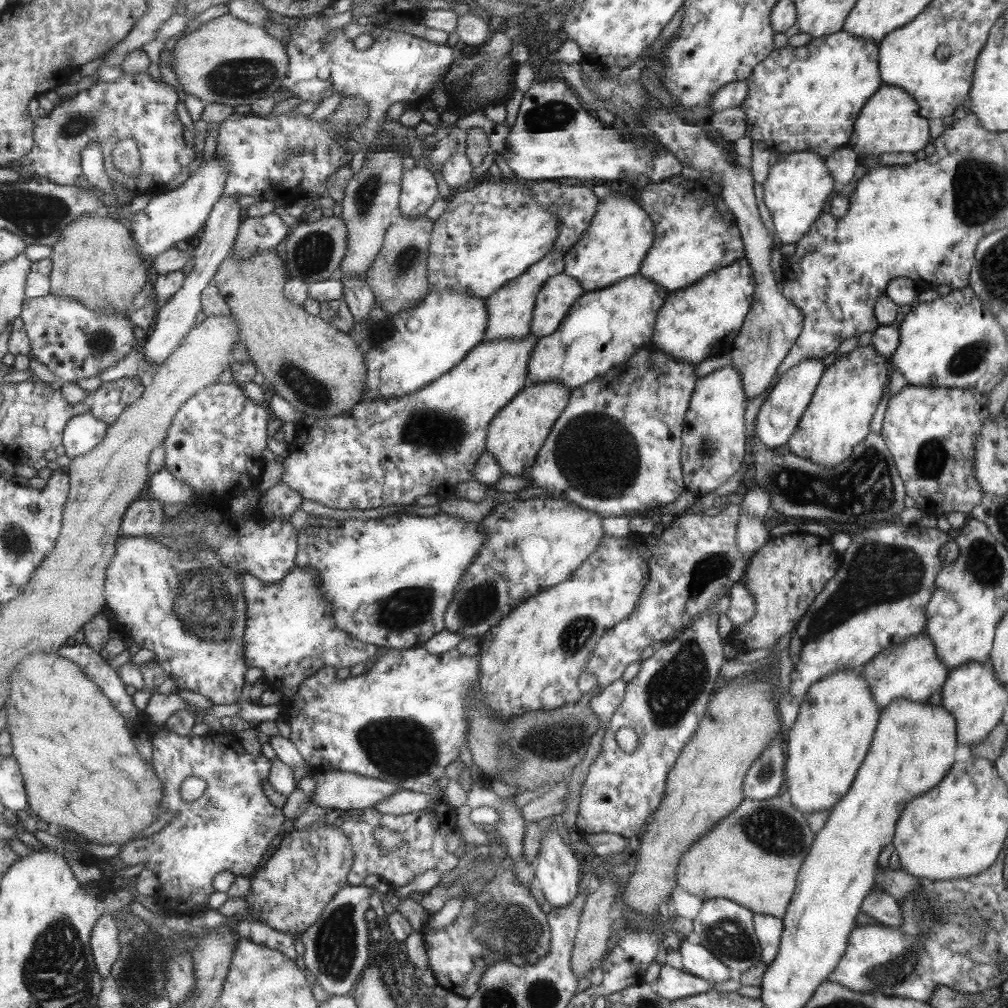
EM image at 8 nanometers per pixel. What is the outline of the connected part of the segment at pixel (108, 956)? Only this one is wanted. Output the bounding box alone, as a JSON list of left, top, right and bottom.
[92,913,121,978]

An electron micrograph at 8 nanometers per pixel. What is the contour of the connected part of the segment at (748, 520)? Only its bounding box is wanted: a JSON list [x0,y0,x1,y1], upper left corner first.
[736,513,771,560]

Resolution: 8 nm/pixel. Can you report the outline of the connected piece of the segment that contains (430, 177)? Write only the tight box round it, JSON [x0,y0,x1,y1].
[400,166,439,216]

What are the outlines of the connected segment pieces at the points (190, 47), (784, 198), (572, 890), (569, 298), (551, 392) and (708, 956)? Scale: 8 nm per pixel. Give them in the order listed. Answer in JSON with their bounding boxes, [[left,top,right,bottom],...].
[[170,13,291,106],[763,151,833,250],[532,829,579,909],[530,273,584,338],[486,381,570,476],[679,939,729,984]]

